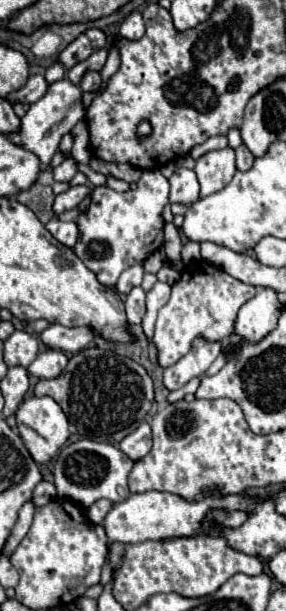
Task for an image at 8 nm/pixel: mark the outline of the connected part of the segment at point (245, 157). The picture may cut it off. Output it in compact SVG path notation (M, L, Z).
M241 144L235 152L237 152L237 168L249 170L253 166L253 160L255 160L255 156L249 152L249 148L245 148L245 144Z

